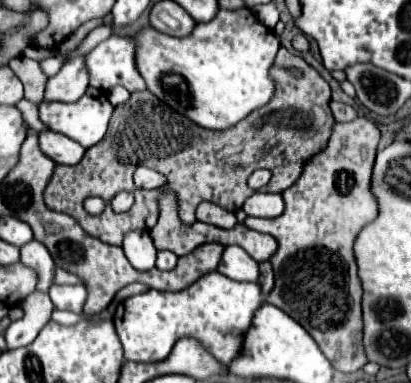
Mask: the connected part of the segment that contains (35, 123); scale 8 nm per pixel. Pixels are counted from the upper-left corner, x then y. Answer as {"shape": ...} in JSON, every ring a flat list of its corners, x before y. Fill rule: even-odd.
{"shape":[[23,98,23,100,17,104,17,110,21,112,23,120,27,120,27,122,29,122,29,126,31,126,35,132,45,130,43,122,41,122,41,120,39,120,39,116,37,116,37,108,33,108,33,104,31,104,31,102,27,102,27,100]]}

